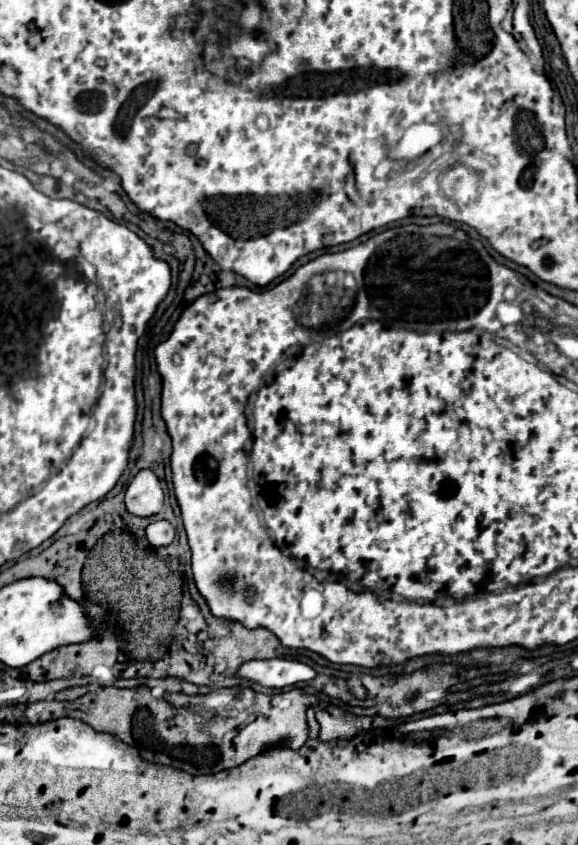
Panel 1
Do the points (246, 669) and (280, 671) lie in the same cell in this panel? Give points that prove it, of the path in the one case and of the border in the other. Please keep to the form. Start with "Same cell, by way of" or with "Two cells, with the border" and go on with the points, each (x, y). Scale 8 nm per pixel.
Same cell, by way of (272, 673)

